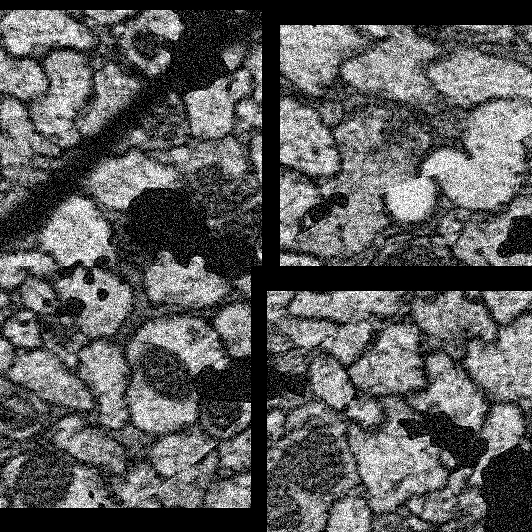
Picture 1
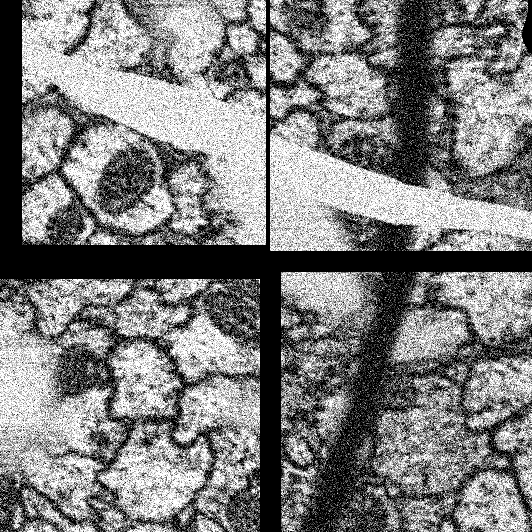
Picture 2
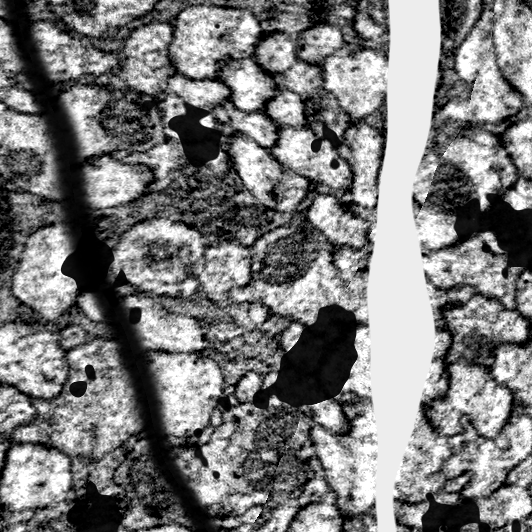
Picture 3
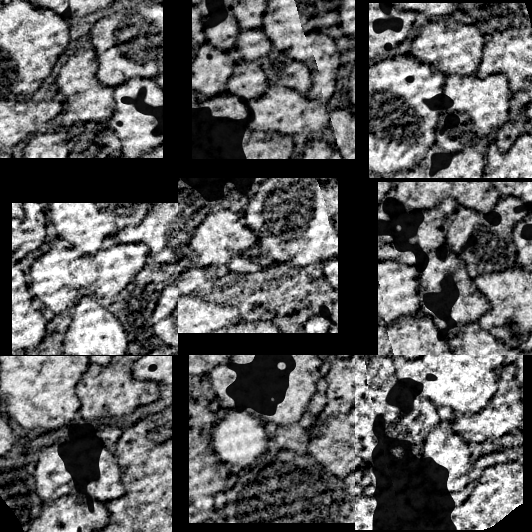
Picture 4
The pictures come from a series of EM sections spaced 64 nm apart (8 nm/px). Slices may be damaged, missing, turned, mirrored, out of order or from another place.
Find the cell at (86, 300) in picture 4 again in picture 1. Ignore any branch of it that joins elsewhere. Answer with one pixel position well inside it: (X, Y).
(82, 243)

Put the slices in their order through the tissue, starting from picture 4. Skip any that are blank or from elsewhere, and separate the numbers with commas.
4, 2, 3, 1

